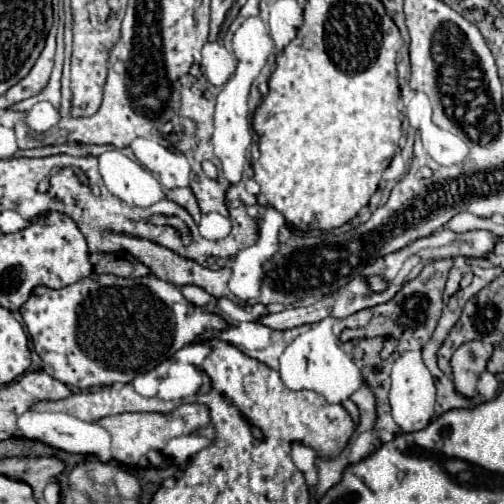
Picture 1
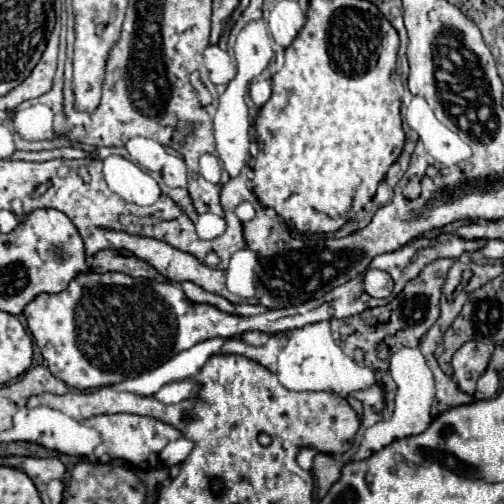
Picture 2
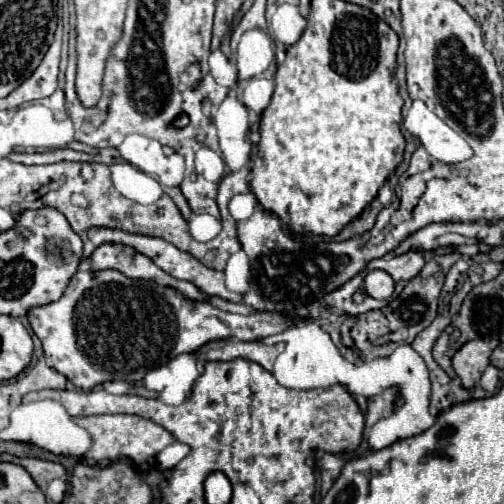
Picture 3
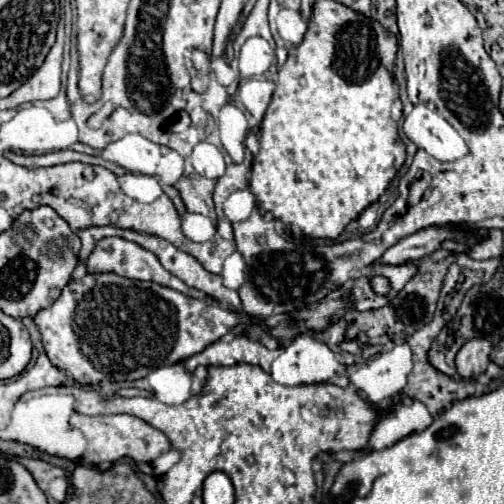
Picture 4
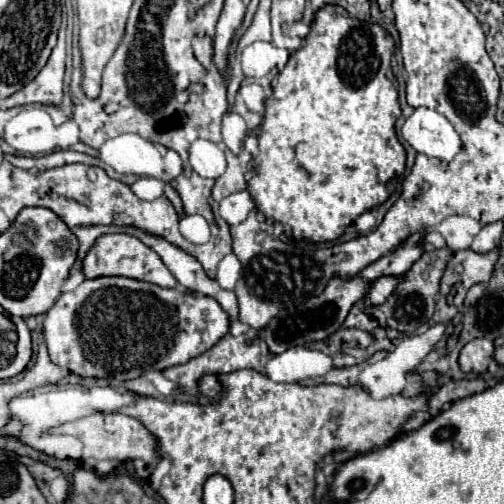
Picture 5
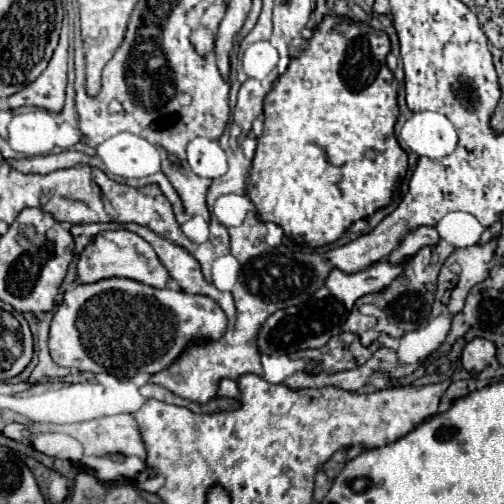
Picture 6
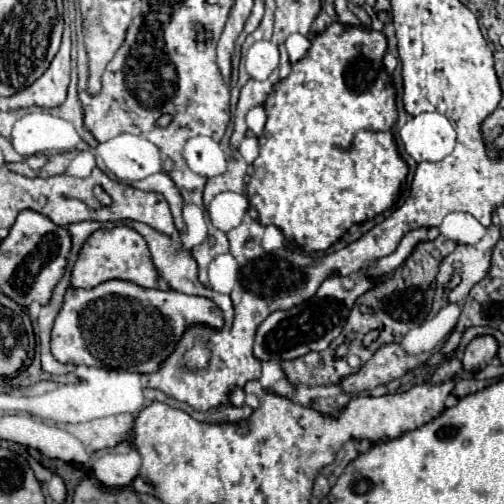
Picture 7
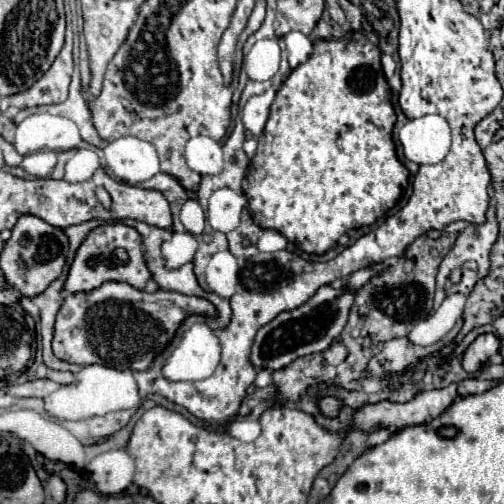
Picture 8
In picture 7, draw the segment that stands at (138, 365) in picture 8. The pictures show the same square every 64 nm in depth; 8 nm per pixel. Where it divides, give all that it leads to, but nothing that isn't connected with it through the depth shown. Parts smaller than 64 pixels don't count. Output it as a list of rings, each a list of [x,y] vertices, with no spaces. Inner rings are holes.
[[[108,280],[88,290],[84,288],[66,290],[64,304],[54,320],[50,346],[52,346],[52,356],[62,364],[150,374],[156,372],[156,368],[160,368],[160,364],[174,352],[182,334],[194,324],[218,330],[224,324],[222,310],[212,300],[202,296],[188,296],[176,290],[140,288],[138,284],[132,284],[128,280]]]

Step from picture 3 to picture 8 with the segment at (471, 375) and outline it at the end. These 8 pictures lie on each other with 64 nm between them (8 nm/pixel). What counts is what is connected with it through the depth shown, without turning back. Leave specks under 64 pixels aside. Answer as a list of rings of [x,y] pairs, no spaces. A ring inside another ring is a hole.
[[[480,334],[462,355],[461,364],[466,372],[476,372],[488,362],[500,348],[500,340],[494,334]]]

